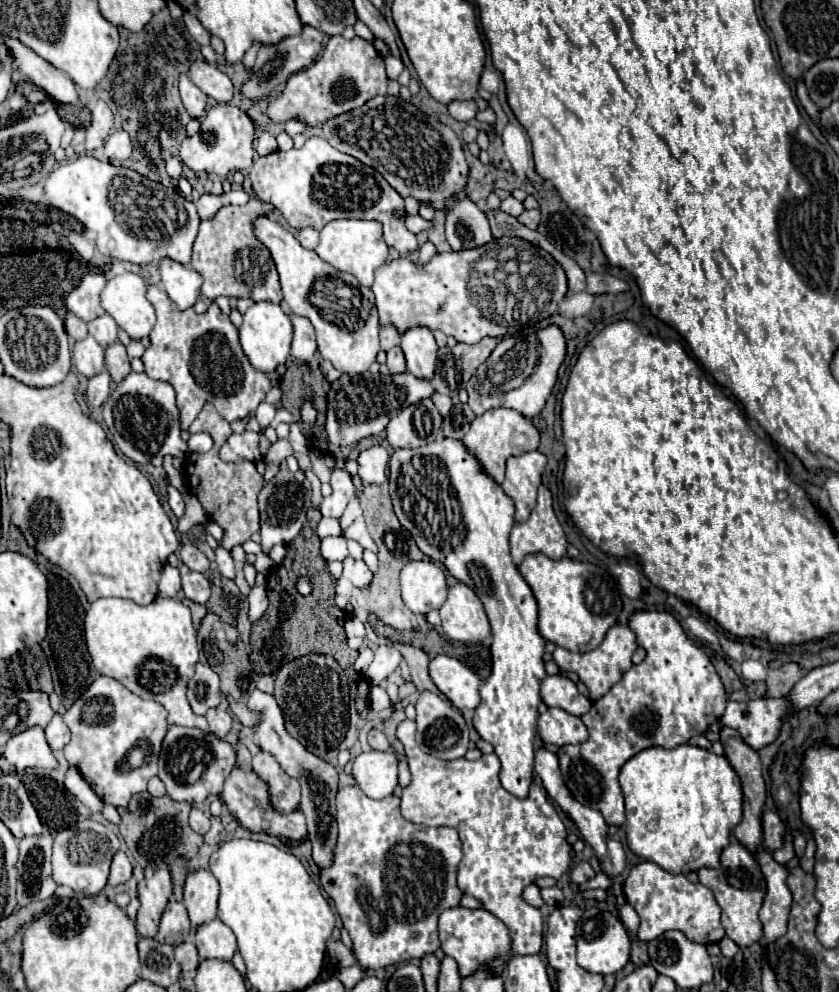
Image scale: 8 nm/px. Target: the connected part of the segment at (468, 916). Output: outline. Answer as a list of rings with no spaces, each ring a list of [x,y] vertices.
[[[453,906],[443,910],[443,914],[439,914],[439,940],[441,940],[441,950],[459,964],[461,976],[469,976],[481,964],[487,964],[497,956],[501,974],[505,968],[505,960],[511,956],[511,940],[507,926],[497,916],[493,916],[483,908],[471,910],[463,906]]]

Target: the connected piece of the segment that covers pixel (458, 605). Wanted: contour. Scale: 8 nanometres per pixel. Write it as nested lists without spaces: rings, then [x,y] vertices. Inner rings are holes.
[[[455,584],[449,588],[445,604],[439,608],[443,620],[443,632],[459,642],[481,642],[491,634],[487,614],[481,600],[467,584]]]

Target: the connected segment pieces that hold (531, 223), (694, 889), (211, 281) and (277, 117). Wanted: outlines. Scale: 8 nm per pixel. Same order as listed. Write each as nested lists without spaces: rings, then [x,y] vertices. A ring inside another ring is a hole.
[[[525,210],[517,220],[519,220],[521,224],[525,224],[527,228],[535,230],[535,228],[539,226],[539,222],[541,222],[541,212],[539,212],[539,210]]]
[[[641,862],[629,872],[623,892],[627,902],[641,918],[637,936],[645,942],[661,936],[667,930],[681,930],[689,940],[701,944],[713,944],[725,938],[725,930],[719,922],[721,908],[715,902],[715,896],[707,886],[689,882],[685,874],[671,874],[655,862]]]
[[[249,200],[247,204],[243,206],[233,206],[233,204],[225,204],[217,210],[217,214],[209,220],[201,220],[199,224],[199,234],[197,234],[197,240],[193,244],[193,260],[191,260],[191,266],[193,270],[197,270],[201,276],[203,276],[203,288],[201,288],[201,294],[209,300],[215,300],[217,296],[227,296],[227,298],[241,298],[241,296],[249,296],[253,298],[255,302],[259,300],[269,300],[269,302],[275,302],[279,304],[283,300],[283,294],[281,294],[281,286],[279,286],[279,276],[277,276],[277,270],[275,270],[275,262],[271,260],[271,254],[269,250],[255,238],[253,234],[253,218],[261,212],[261,208],[271,208],[269,204],[267,206],[261,206],[257,200]]]
[[[331,36],[321,56],[309,68],[289,78],[283,94],[269,104],[267,116],[273,122],[299,118],[307,126],[319,126],[333,116],[363,106],[375,96],[385,96],[387,84],[389,78],[385,72],[385,60],[371,42],[363,40],[361,36],[355,36],[353,40]]]

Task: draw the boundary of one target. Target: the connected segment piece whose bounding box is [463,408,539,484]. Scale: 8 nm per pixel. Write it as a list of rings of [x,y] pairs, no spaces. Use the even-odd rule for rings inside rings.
[[[493,408],[471,422],[471,430],[465,434],[463,444],[473,456],[479,458],[483,470],[489,472],[501,484],[505,478],[505,460],[509,456],[519,456],[523,452],[535,450],[539,446],[539,430],[533,426],[529,418],[519,414],[517,410]]]

